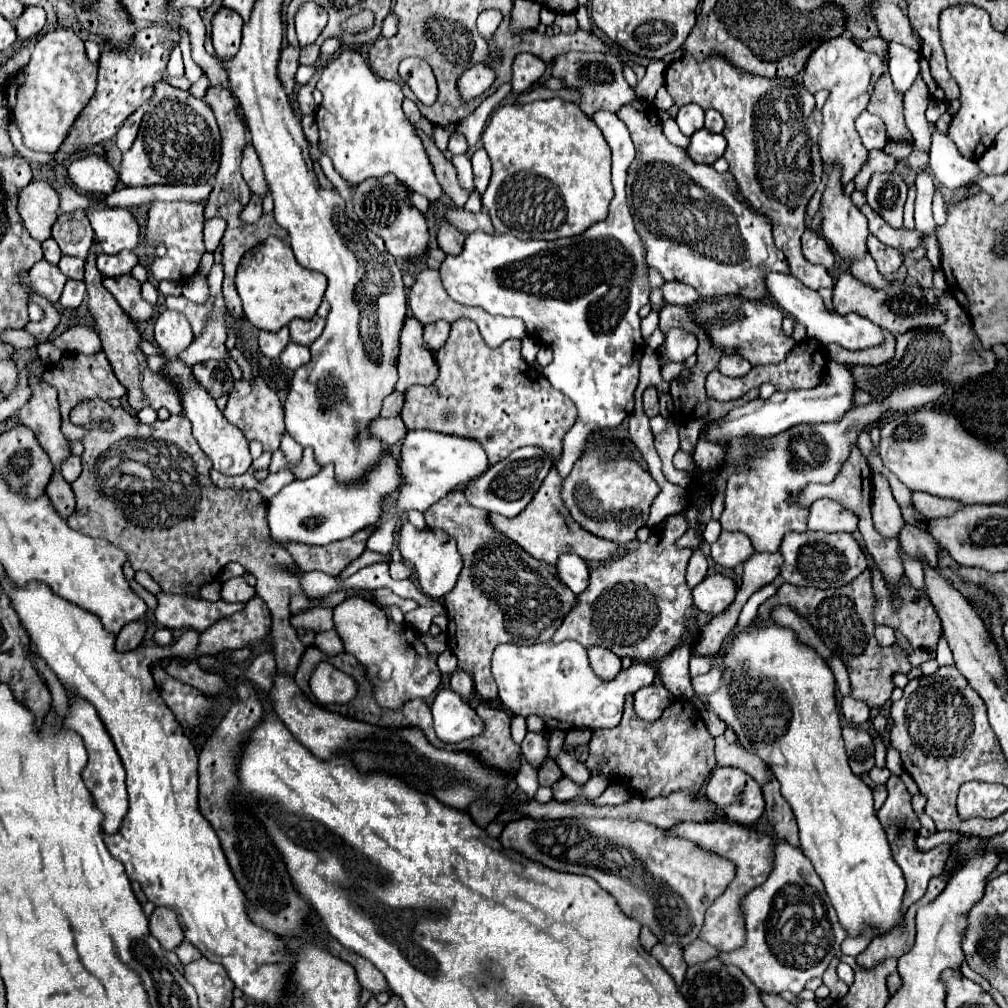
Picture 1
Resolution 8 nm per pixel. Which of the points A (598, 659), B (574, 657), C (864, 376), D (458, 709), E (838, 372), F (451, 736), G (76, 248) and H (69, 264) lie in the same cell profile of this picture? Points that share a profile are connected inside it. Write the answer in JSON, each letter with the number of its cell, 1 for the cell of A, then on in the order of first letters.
{"A":1,"B":2,"C":3,"D":4,"E":5,"F":4,"G":6,"H":7}

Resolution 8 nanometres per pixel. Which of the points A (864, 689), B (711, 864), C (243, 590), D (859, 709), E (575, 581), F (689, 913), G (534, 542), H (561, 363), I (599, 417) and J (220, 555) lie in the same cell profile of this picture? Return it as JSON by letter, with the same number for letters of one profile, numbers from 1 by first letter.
{"A":1,"B":2,"C":3,"D":4,"E":5,"F":2,"G":6,"H":7,"I":7,"J":8}

